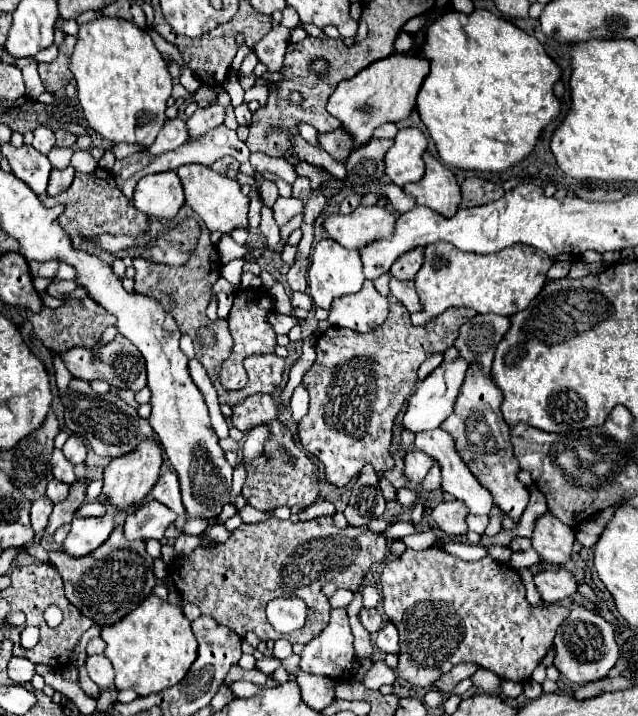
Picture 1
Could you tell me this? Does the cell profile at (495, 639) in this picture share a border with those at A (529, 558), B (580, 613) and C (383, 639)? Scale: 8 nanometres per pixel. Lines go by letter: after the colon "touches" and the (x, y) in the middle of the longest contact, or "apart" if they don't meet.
A: touches (512, 567)
B: touches (558, 627)
C: touches (397, 634)

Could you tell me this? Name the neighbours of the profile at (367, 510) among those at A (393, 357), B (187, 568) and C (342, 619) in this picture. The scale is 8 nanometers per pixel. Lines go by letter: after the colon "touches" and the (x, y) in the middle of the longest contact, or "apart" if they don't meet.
A: touches (363, 468)
B: touches (359, 525)
C: apart

